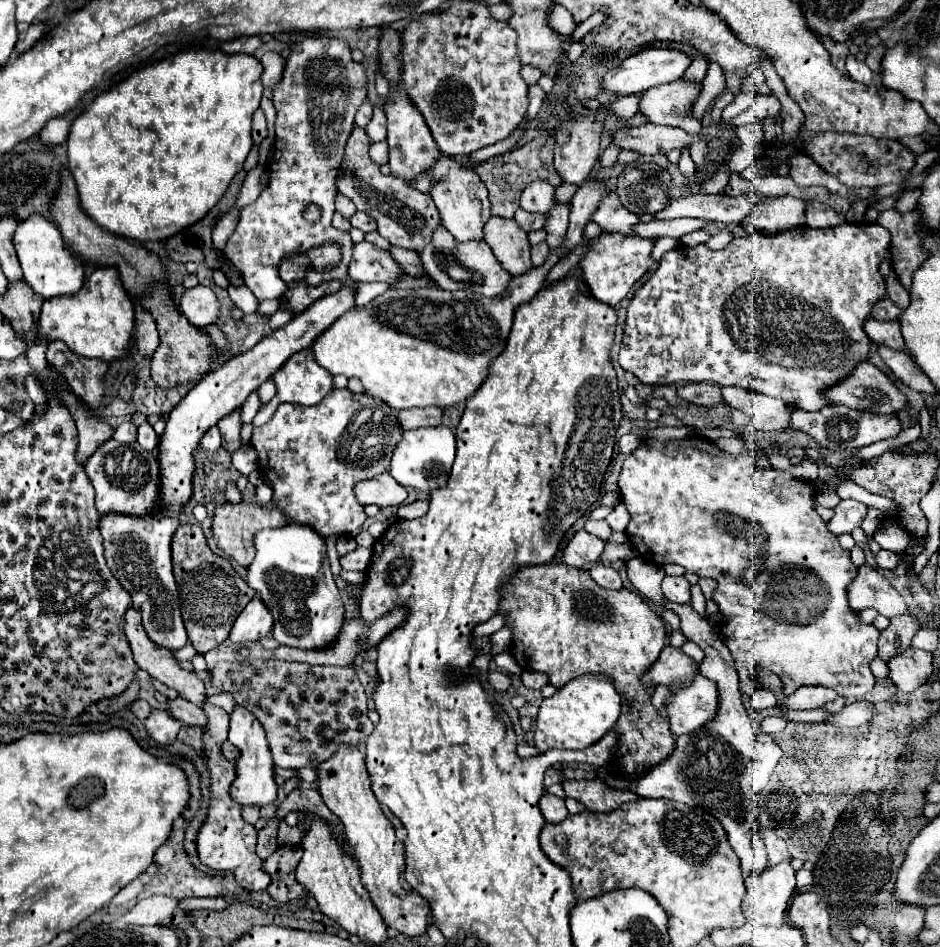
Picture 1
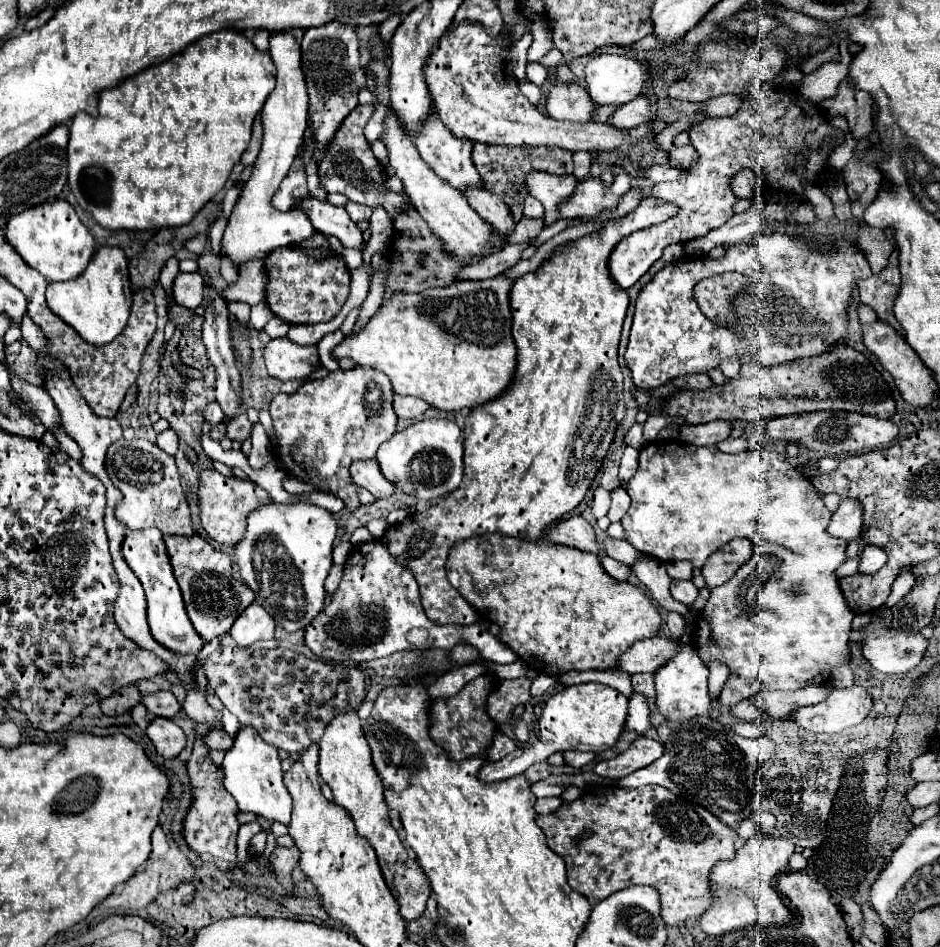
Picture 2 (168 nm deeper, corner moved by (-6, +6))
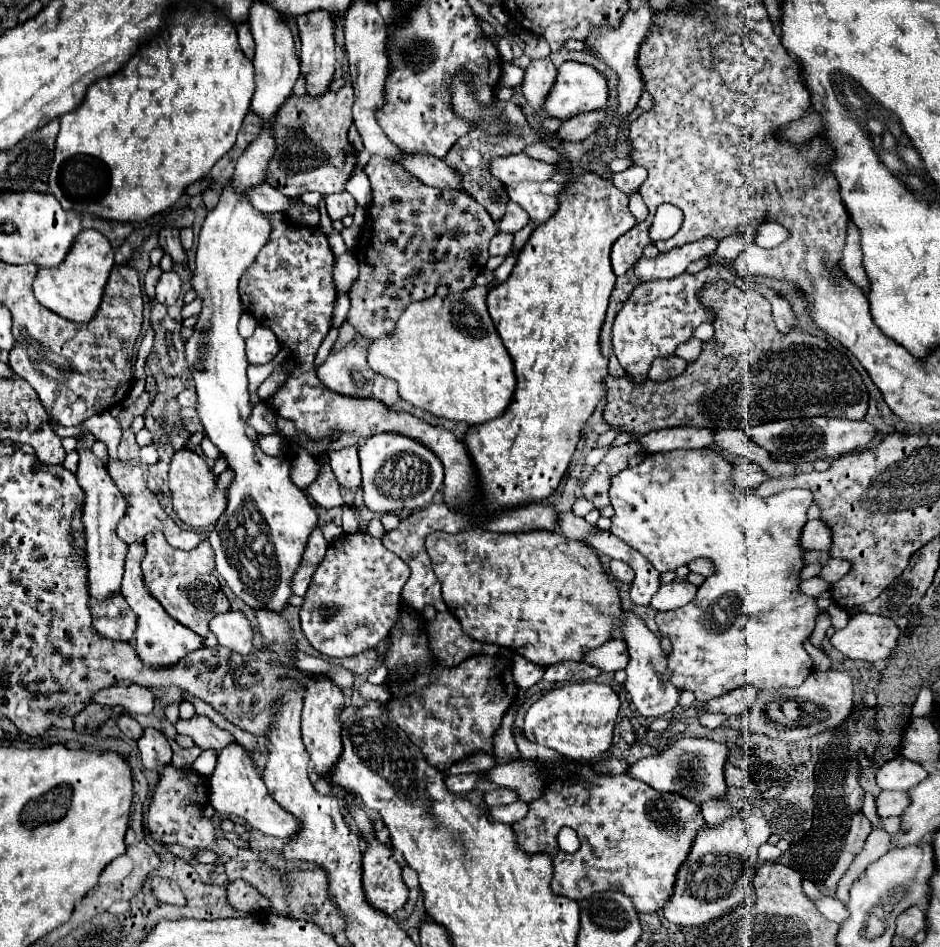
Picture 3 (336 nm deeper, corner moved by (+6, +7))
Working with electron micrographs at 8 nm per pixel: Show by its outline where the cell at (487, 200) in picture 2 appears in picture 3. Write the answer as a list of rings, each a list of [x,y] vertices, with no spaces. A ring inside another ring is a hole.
[[[406,155],[404,167],[426,185],[434,185],[438,189],[462,189],[458,173],[454,173],[454,169],[450,169],[444,161],[438,161],[436,157]]]

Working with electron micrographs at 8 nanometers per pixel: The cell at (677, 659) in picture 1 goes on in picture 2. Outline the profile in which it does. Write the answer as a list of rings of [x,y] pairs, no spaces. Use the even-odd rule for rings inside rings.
[[[652,636],[646,640],[634,642],[624,654],[618,656],[618,666],[622,666],[628,674],[640,674],[640,672],[654,672],[670,654],[674,654],[676,642],[662,636]]]

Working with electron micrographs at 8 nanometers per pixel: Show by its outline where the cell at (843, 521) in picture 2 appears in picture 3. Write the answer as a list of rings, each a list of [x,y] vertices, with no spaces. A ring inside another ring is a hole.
[[[822,519],[808,521],[802,531],[801,546],[804,549],[804,563],[820,563],[815,557],[818,552],[826,552],[830,549],[830,529],[822,525]]]

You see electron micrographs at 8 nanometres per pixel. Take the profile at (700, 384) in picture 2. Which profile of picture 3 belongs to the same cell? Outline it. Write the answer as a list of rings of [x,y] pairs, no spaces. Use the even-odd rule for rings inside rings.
[[[668,357],[668,359],[656,359],[650,367],[650,373],[648,373],[648,379],[650,381],[668,381],[668,379],[674,379],[678,375],[682,375],[686,371],[686,365],[688,361],[680,359],[680,357]]]

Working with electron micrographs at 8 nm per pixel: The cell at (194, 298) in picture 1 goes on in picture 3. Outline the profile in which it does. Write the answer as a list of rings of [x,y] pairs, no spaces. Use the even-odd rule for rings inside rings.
[[[164,271],[158,281],[158,303],[174,305],[182,293],[182,281],[176,271]]]

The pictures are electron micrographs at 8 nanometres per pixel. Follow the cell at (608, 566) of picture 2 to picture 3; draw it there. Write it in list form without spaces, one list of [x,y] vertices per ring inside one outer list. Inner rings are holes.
[[[616,559],[610,561],[610,573],[614,575],[614,579],[620,579],[624,583],[632,583],[632,579],[634,579],[632,567],[626,565],[626,563],[622,563],[622,561],[616,561]]]

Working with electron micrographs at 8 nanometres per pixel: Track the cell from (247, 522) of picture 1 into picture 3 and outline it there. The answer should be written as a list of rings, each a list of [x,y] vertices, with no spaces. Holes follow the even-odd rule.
[[[180,449],[172,457],[170,465],[170,491],[176,515],[192,529],[214,527],[214,521],[226,511],[226,491],[218,489],[218,475],[206,465],[202,457],[188,449]]]

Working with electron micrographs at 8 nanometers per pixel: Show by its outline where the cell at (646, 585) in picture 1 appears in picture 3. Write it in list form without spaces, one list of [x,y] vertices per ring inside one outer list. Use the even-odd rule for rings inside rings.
[[[560,513],[558,515],[558,527],[568,539],[574,539],[574,541],[586,541],[586,537],[590,533],[600,531],[596,525],[586,523],[586,519],[576,517],[574,513]]]

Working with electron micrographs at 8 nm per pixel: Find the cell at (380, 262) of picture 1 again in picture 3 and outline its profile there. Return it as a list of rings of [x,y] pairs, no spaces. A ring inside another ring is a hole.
[[[262,183],[254,189],[250,189],[248,191],[248,201],[256,209],[260,209],[264,213],[270,213],[270,215],[274,215],[274,213],[286,215],[290,209],[294,209],[298,205],[292,197],[286,197],[286,195],[278,193],[278,189],[272,189],[272,185],[268,185],[268,183]]]

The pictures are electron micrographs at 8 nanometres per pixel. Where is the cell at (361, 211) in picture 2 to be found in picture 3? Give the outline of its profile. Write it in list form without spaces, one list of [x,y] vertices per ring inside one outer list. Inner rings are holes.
[[[338,193],[338,195],[328,195],[326,197],[326,209],[330,219],[342,219],[346,215],[354,215],[356,211],[356,201],[352,199],[350,193]]]

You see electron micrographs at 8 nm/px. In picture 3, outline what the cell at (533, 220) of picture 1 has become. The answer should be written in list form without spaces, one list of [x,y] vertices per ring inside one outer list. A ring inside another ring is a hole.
[[[496,233],[496,237],[490,241],[490,255],[502,255],[506,257],[512,249],[512,241],[514,241],[514,233]]]

